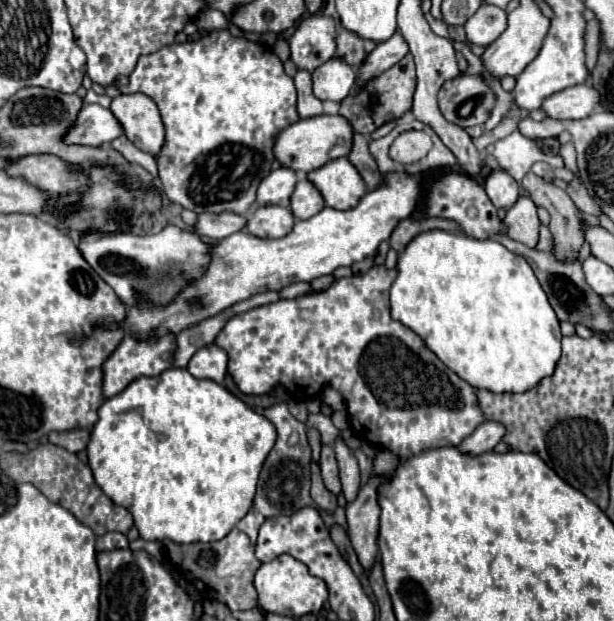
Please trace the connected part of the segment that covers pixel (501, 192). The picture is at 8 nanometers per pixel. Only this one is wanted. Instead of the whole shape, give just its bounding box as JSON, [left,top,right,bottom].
[486,170,520,210]

